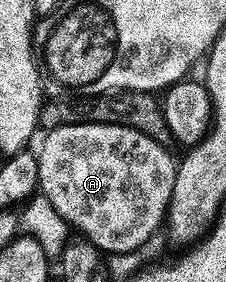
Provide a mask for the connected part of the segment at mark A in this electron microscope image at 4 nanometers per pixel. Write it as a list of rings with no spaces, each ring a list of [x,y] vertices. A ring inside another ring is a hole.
[[[76,124],[66,125],[59,128],[57,131],[47,132],[48,140],[44,143],[44,148],[39,148],[38,154],[40,157],[40,190],[39,194],[49,199],[51,205],[57,213],[63,217],[67,226],[73,232],[79,233],[89,243],[93,243],[95,247],[105,256],[113,257],[112,255],[132,255],[139,247],[144,247],[156,235],[156,230],[165,226],[168,217],[168,206],[172,200],[174,193],[174,181],[176,180],[177,160],[172,160],[172,155],[167,146],[163,143],[156,143],[148,136],[144,136],[140,132],[135,132],[134,129],[122,128],[118,125],[110,124]]]

